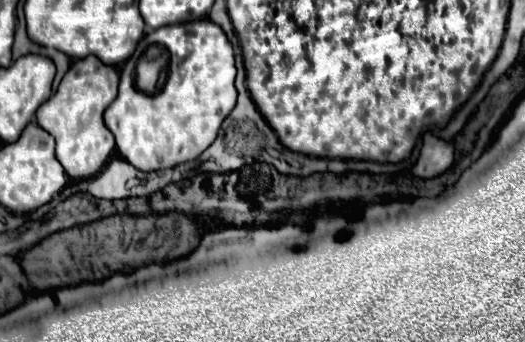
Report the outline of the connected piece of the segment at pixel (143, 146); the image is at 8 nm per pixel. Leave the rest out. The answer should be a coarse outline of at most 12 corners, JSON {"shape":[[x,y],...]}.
{"shape":[[211,20],[153,30],[155,92],[135,54],[105,110],[143,172],[213,144],[237,102],[233,48]]}

